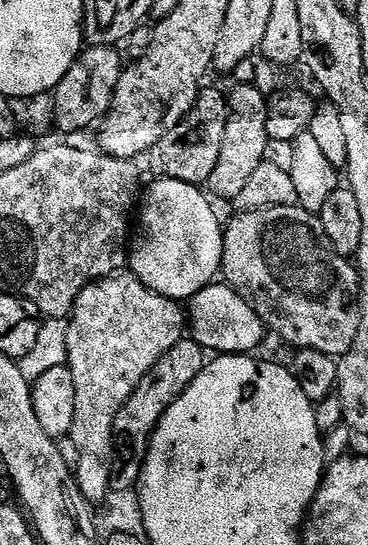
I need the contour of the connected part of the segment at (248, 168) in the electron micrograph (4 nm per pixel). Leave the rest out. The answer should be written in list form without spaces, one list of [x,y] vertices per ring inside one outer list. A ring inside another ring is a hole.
[[[235,84],[229,92],[229,103],[231,105],[231,117],[225,126],[225,142],[221,145],[221,158],[217,158],[217,170],[213,170],[209,181],[209,192],[212,197],[220,196],[223,200],[235,200],[244,195],[249,186],[249,178],[253,178],[257,166],[261,166],[263,160],[268,159],[269,141],[267,138],[267,102],[268,97],[263,96],[259,86],[255,84]]]

